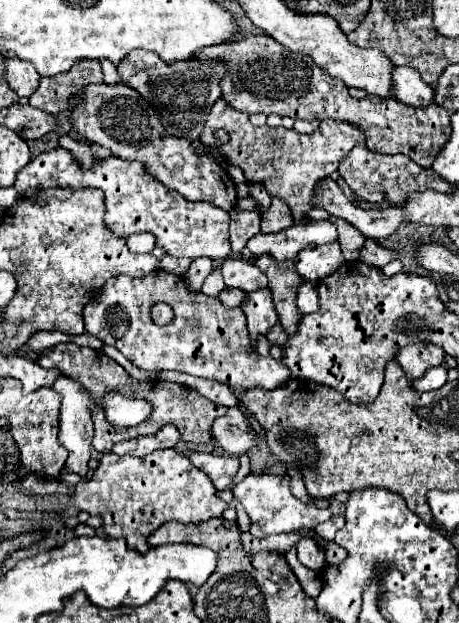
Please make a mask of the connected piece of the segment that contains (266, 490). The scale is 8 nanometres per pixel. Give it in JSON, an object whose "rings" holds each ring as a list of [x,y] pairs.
{"rings":[[[247,474],[239,484],[231,488],[233,496],[243,504],[251,518],[249,534],[255,538],[265,538],[271,534],[283,534],[293,532],[301,528],[315,528],[317,524],[329,520],[333,514],[329,508],[321,510],[315,504],[301,502],[291,492],[291,476],[277,476],[277,474]]]}

